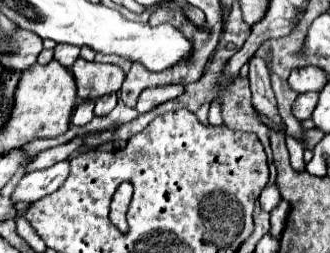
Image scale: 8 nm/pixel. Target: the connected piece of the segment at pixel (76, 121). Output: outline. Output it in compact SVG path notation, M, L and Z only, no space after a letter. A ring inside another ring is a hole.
M83 99L77 105L77 111L73 115L73 125L85 125L85 123L89 123L93 119L93 107L95 107L95 101Z

